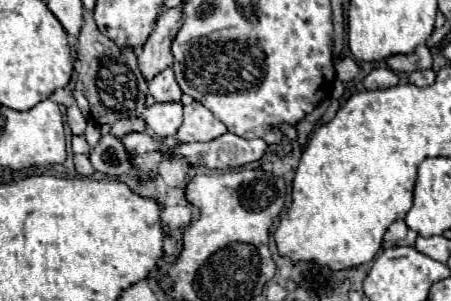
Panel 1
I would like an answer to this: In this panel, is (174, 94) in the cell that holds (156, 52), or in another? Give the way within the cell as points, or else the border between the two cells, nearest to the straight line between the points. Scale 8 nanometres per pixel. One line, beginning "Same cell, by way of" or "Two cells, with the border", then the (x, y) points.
Two cells, with the border (146, 81), (152, 80), (156, 75), (159, 75), (159, 72), (162, 72), (165, 68), (167, 68), (167, 66), (172, 65)

